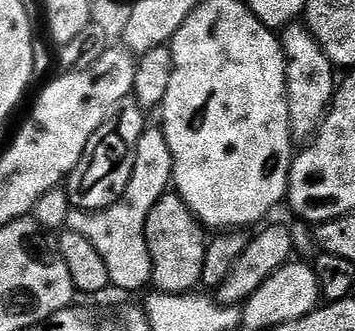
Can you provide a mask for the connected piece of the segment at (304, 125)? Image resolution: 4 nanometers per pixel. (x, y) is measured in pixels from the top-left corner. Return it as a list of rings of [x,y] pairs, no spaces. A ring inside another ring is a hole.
[[[292,23],[282,30],[283,54],[287,60],[287,102],[291,135],[296,142],[303,143],[314,137],[319,124],[326,115],[337,88],[336,66],[321,51],[317,39],[303,23]]]

